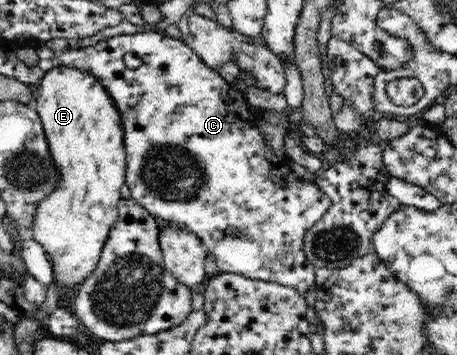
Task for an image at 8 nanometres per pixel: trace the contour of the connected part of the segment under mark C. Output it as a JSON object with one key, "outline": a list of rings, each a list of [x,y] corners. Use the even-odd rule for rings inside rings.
{"outline":[[[145,31],[135,34],[119,34],[111,36],[98,44],[87,48],[76,48],[67,50],[57,55],[57,63],[75,68],[84,74],[91,74],[96,81],[103,84],[105,90],[114,102],[116,110],[120,113],[123,122],[123,142],[126,152],[126,185],[131,189],[131,198],[137,204],[149,211],[149,214],[157,215],[163,220],[175,222],[183,226],[187,231],[199,237],[208,256],[213,256],[217,268],[223,273],[242,274],[244,277],[259,279],[265,282],[277,282],[283,286],[295,289],[301,295],[306,296],[306,291],[315,285],[314,266],[307,260],[303,250],[306,232],[327,212],[331,206],[331,199],[319,191],[314,182],[300,179],[289,167],[289,159],[286,156],[277,156],[264,141],[263,135],[257,129],[260,117],[255,115],[253,107],[246,99],[245,94],[239,92],[239,88],[233,88],[233,84],[227,84],[217,72],[201,61],[201,58],[187,45],[183,39],[175,39],[168,34],[157,31]],[[127,53],[138,56],[143,64],[135,70],[127,68],[124,63],[124,56]]]}

